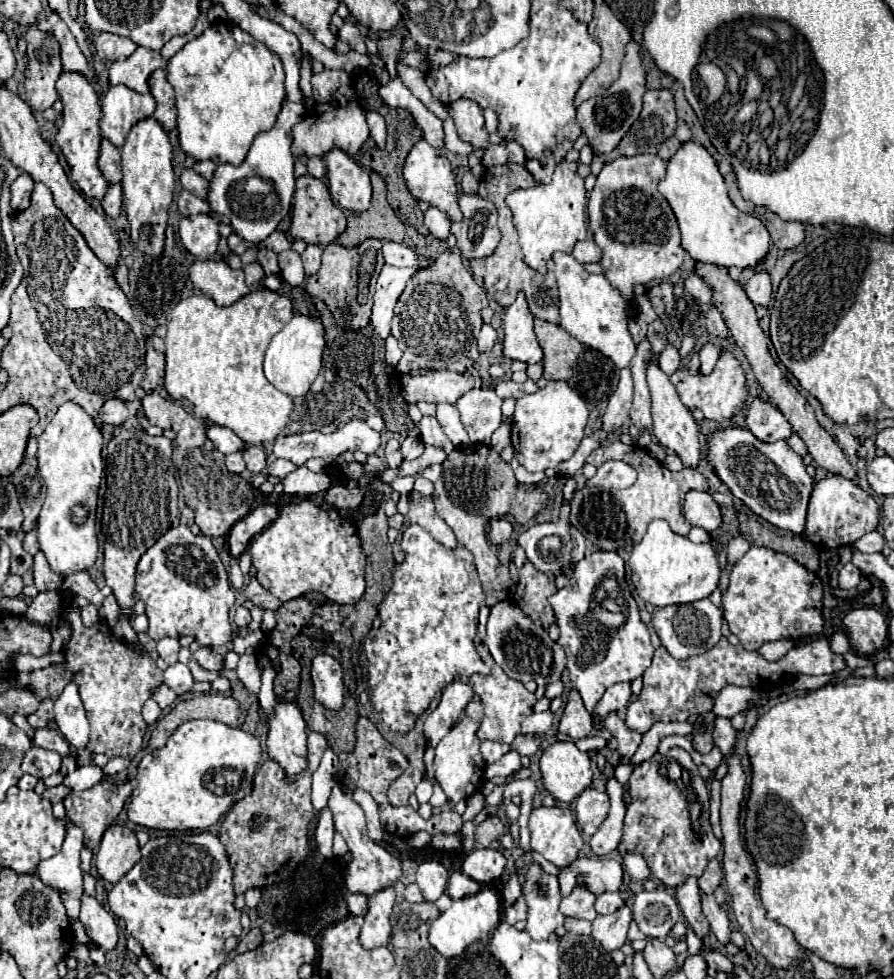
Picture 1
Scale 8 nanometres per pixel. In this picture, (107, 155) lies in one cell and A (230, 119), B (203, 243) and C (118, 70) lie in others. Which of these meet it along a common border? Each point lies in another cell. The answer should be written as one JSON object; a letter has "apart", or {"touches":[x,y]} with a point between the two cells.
{"A":"apart","B":"apart","C":"apart"}

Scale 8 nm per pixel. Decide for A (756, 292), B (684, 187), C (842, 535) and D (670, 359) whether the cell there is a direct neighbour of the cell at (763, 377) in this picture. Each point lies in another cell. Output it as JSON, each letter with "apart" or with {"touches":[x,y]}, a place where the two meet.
{"A":{"touches":[749,297]},"B":{"touches":[711,263]},"C":{"touches":[841,475]},"D":"apart"}

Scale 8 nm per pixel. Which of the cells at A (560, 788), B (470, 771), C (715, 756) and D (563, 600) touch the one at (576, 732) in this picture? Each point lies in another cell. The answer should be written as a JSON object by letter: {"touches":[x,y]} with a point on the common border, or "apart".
{"A":{"touches":[567,739]},"B":"apart","C":"apart","D":{"touches":[582,699]}}

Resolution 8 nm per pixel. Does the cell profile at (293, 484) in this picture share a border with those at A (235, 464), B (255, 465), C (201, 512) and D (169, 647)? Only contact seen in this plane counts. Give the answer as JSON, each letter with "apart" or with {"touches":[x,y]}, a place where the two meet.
{"A":"apart","B":"apart","C":"apart","D":"apart"}

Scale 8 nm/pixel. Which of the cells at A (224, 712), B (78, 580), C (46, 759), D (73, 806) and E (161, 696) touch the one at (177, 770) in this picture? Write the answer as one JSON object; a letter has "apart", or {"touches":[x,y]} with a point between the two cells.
{"A":{"touches":[190,720]},"B":"apart","C":"apart","D":{"touches":[131,793]},"E":"apart"}

